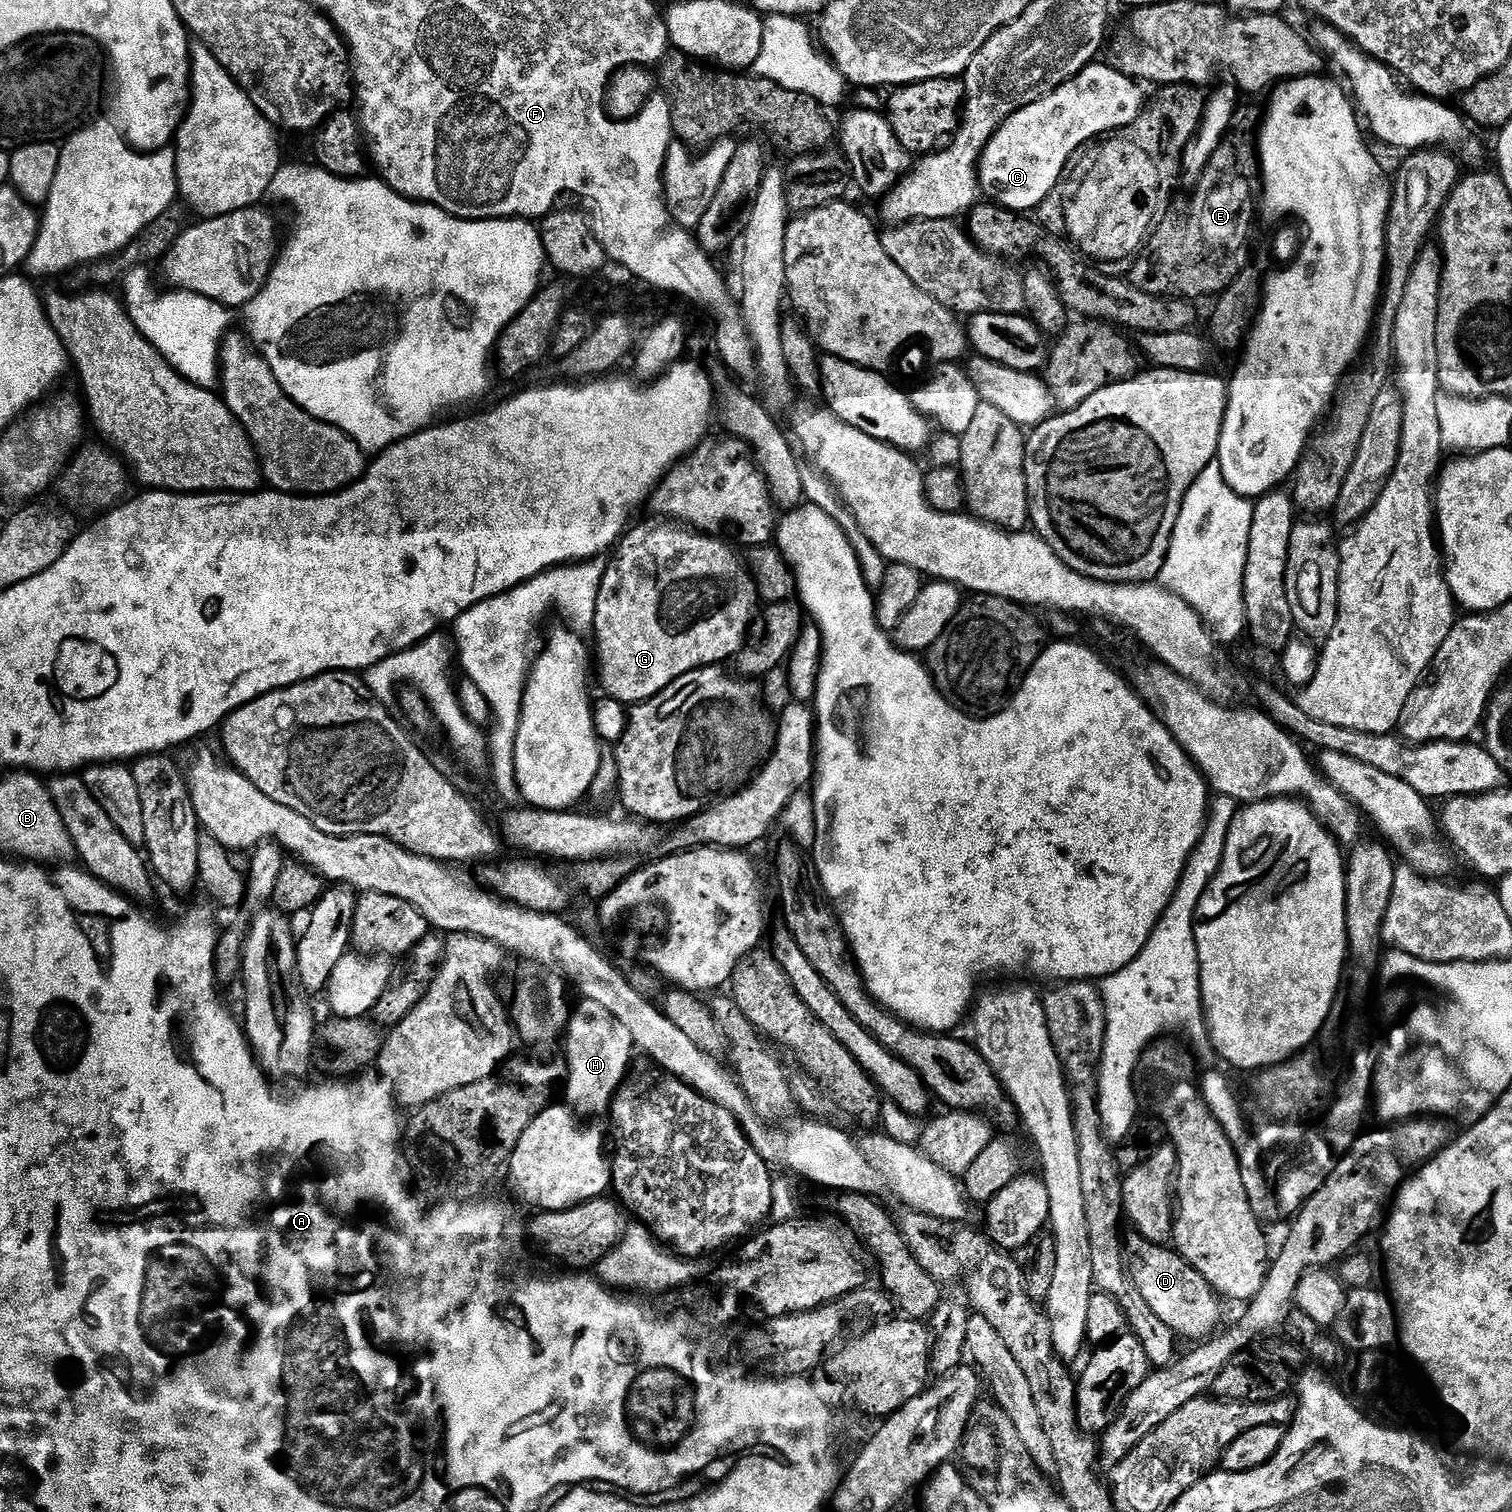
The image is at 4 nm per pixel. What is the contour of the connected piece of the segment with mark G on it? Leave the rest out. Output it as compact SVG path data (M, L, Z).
M656 522L660 524L640 524L629 527L625 531L618 547L615 549L616 557L604 569L602 586L598 590L598 606L594 614L594 660L600 663L600 684L604 687L603 695L619 700L625 706L635 706L644 700L657 696L666 686L670 686L682 674L693 672L695 668L707 668L719 665L720 660L735 657L736 651L744 645L748 638L748 629L752 627L754 613L758 605L757 580L749 571L749 566L742 556L735 552L726 541L720 540L719 535L706 532L697 532L679 522Z

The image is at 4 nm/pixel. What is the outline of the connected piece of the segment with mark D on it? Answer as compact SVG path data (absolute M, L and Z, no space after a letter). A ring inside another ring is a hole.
M1132 1234L1126 1240L1126 1267L1132 1288L1142 1294L1146 1306L1150 1306L1177 1337L1185 1336L1191 1342L1200 1342L1217 1331L1221 1303L1218 1294L1208 1285L1206 1278L1190 1266L1190 1262L1181 1258L1179 1252Z

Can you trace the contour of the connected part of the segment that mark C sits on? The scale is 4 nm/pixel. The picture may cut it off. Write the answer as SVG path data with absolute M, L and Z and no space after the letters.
M1093 62L1082 69L1072 80L1058 86L1053 92L1047 92L1041 100L1018 110L996 131L980 155L978 171L983 195L989 201L1012 212L1028 214L1039 209L1047 195L1057 191L1060 175L1069 158L1088 140L1102 136L1105 132L1113 132L1115 128L1126 126L1138 118L1138 114L1146 103L1145 89L1129 76L1108 67L1103 62Z

